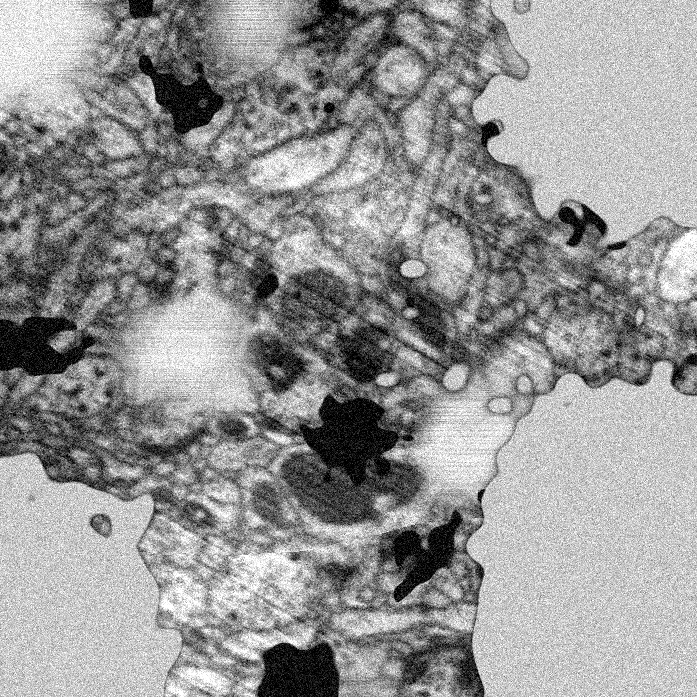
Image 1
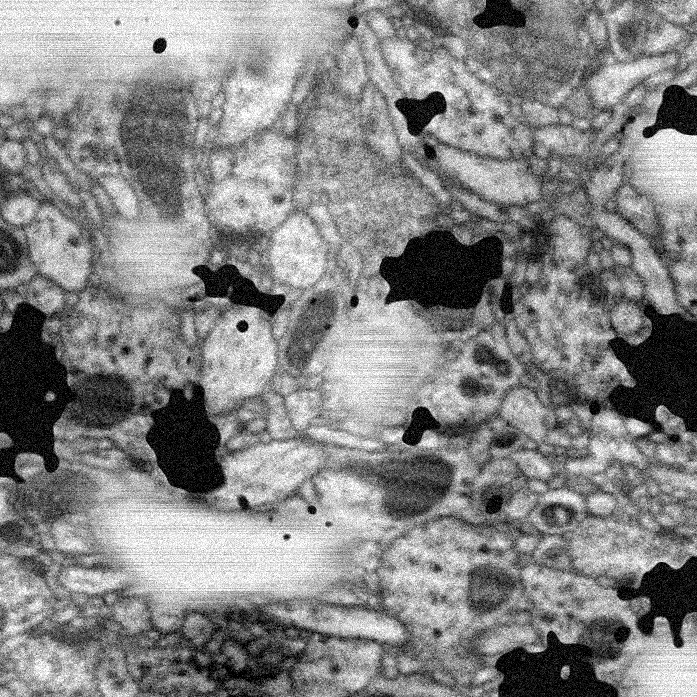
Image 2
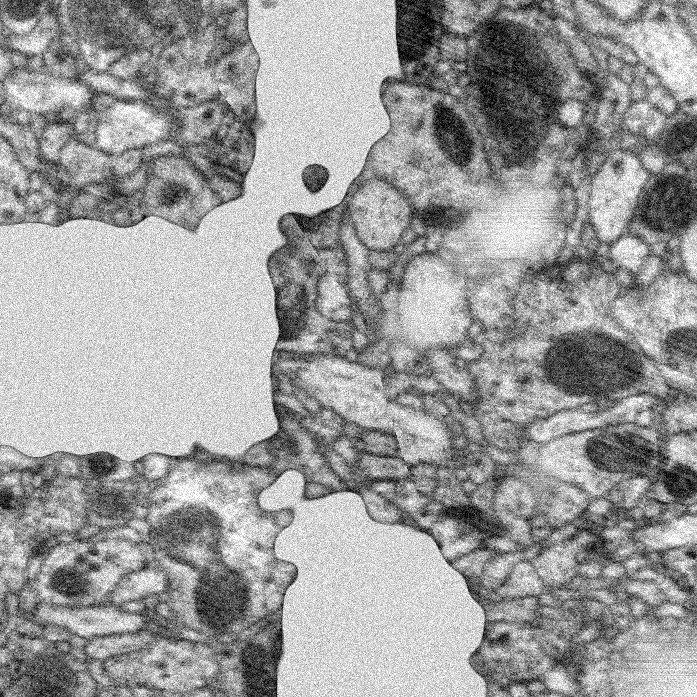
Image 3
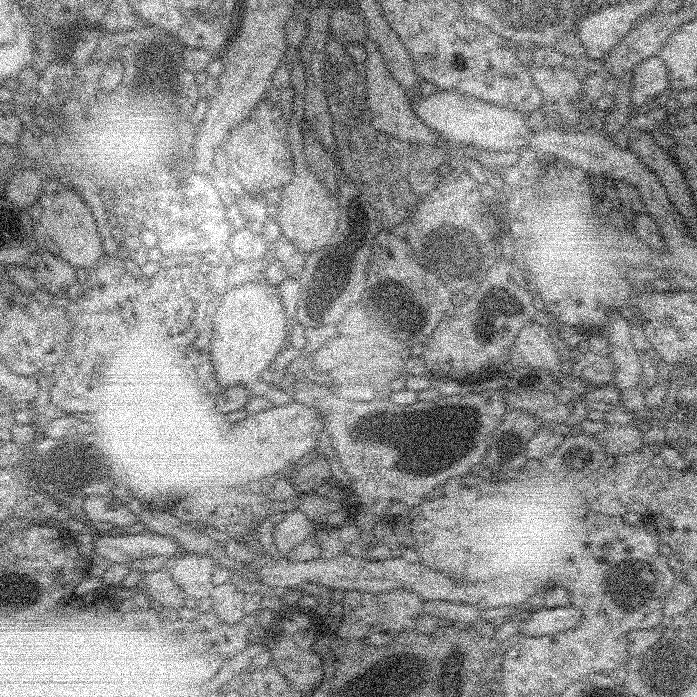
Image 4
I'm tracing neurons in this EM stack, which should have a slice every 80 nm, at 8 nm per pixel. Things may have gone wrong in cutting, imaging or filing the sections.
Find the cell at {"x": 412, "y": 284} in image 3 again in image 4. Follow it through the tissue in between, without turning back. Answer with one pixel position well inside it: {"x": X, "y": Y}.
{"x": 250, "y": 328}

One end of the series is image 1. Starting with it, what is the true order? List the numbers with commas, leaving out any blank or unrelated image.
1, 4, 2, 3

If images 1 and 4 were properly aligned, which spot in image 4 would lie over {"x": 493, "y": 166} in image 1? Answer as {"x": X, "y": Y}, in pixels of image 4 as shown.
{"x": 260, "y": 127}

